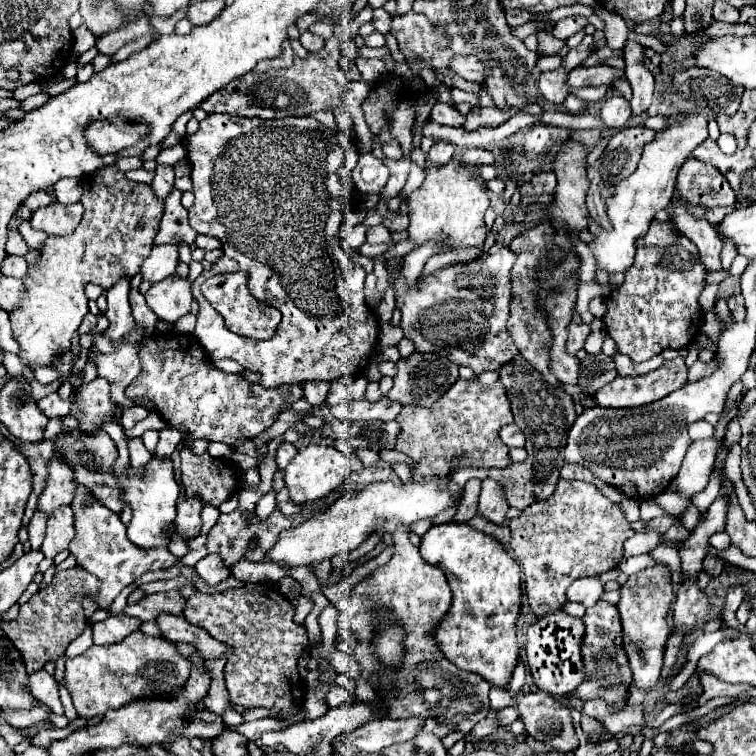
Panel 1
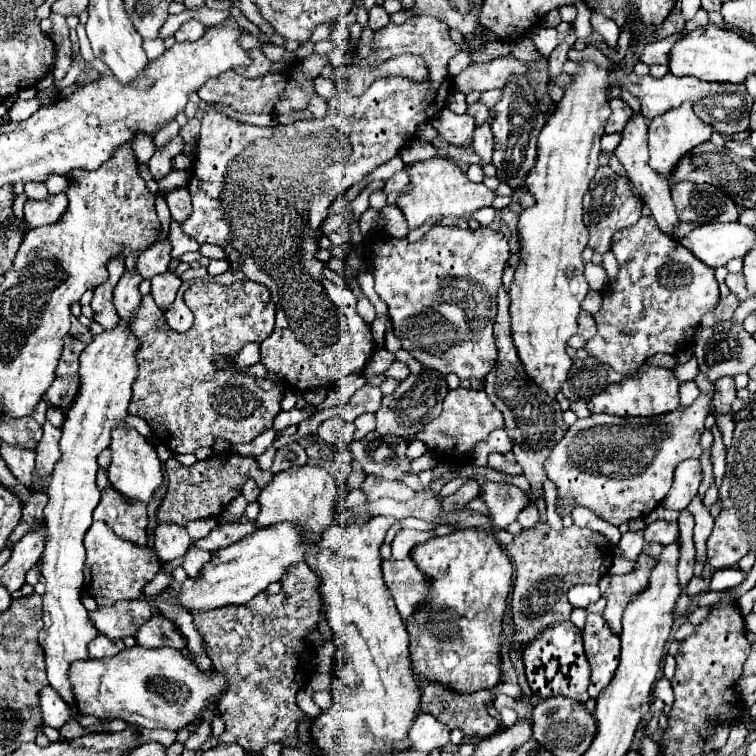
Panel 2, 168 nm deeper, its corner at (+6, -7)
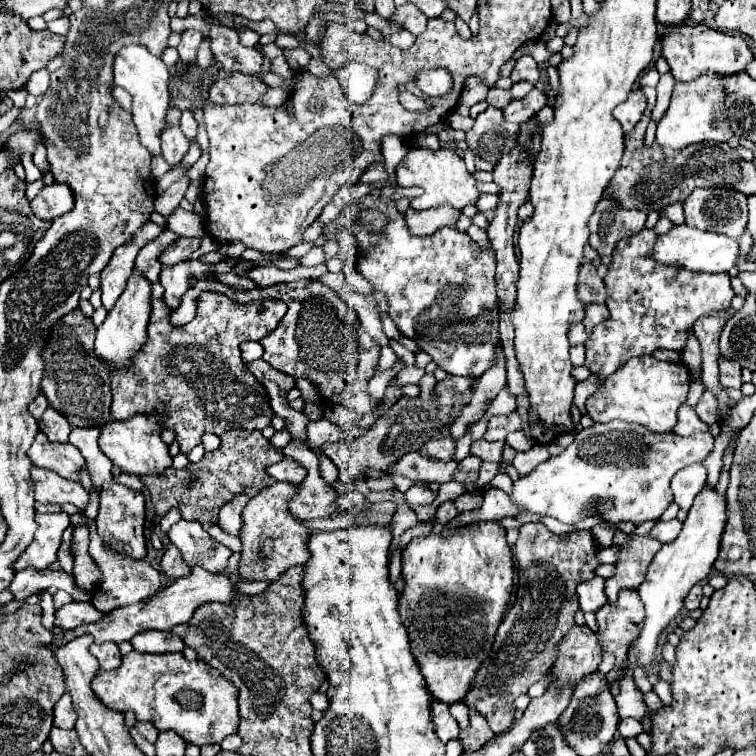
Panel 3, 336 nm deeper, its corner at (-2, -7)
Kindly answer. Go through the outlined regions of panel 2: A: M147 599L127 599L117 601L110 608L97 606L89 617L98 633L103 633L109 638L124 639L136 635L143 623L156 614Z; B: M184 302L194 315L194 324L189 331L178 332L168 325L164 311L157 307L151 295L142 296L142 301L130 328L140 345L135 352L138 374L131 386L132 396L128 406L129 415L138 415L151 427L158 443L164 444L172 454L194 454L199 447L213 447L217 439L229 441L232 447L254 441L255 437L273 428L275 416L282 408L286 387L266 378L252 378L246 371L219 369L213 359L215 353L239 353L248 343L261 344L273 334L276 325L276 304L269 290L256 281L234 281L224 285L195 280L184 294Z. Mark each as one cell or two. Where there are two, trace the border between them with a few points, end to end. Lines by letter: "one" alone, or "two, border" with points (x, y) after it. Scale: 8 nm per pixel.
A: one
B: one

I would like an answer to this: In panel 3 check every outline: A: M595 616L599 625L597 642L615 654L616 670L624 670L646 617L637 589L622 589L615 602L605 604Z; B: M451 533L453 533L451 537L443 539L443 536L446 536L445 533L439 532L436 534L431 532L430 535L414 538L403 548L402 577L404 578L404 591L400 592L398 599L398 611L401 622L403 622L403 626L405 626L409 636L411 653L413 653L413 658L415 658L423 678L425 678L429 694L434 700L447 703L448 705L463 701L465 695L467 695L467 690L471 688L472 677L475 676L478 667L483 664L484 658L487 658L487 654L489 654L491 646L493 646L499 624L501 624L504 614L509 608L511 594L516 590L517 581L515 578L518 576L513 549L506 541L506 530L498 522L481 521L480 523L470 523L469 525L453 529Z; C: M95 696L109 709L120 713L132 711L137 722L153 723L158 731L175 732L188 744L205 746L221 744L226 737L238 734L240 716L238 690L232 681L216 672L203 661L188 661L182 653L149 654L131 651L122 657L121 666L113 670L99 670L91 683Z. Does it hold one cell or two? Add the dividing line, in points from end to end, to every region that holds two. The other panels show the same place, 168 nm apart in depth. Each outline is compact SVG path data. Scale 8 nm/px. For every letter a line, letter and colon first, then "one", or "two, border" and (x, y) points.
A: one
B: one
C: one

